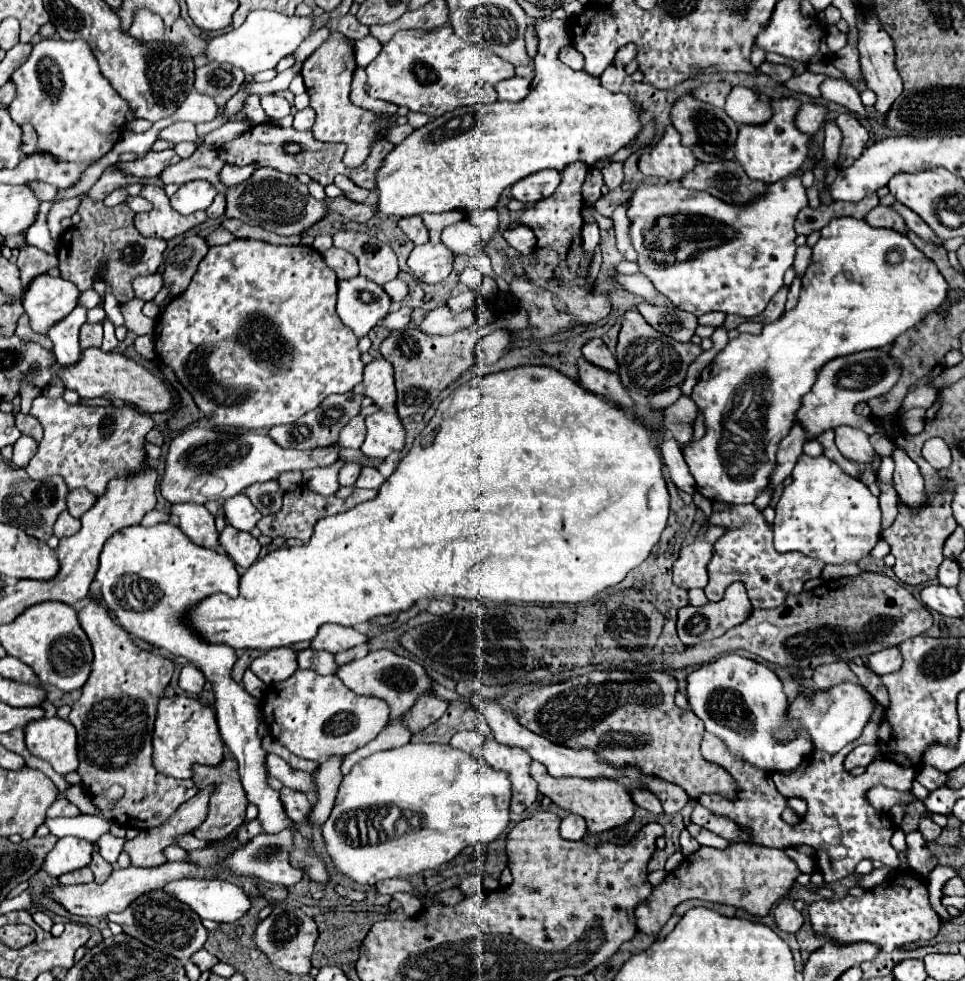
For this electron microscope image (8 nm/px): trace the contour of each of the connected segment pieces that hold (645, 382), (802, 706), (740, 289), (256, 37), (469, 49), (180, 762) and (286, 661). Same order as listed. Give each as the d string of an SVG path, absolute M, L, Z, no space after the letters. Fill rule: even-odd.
M630 309L624 313L622 329L618 335L618 347L616 347L616 361L618 361L618 375L626 391L640 393L644 397L652 397L654 393L666 391L674 385L682 385L686 379L686 371L690 363L702 353L700 345L694 343L678 343L668 335L658 333L654 327L650 327L644 317Z
M840 683L830 691L816 691L816 697L812 697L812 709L808 709L808 701L804 701L804 697L796 697L796 701L788 707L790 723L776 729L774 737L778 743L792 741L796 737L796 731L804 729L810 735L814 751L824 751L832 755L838 753L846 743L852 743L854 739L860 737L864 725L872 715L872 709L874 703L864 687L854 683Z
M788 177L778 181L776 185L768 185L768 193L758 197L752 205L746 207L734 207L728 205L704 191L688 191L684 189L678 181L674 183L664 183L664 185L648 185L642 187L638 193L634 193L630 205L628 205L628 217L632 221L630 225L630 237L632 237L632 245L638 251L638 267L640 271L654 283L654 287L678 309L682 311L690 311L696 317L710 313L710 311L722 311L726 315L734 313L734 315L742 315L746 319L752 319L756 315L760 315L768 301L782 289L784 285L784 273L790 269L790 265L794 263L794 219L798 215L798 211L802 207L808 205L808 197L806 197L806 189L802 185L800 177ZM674 213L688 213L688 215L700 215L700 217L708 217L712 219L714 225L720 225L720 233L722 233L722 243L718 247L712 247L704 253L700 253L698 257L692 257L684 263L674 263L674 265L656 265L650 259L650 249L644 245L644 233L652 229L652 225L656 223L656 219L660 215L674 215Z
M252 11L250 17L242 23L242 27L232 29L230 33L224 33L208 43L206 57L210 61L220 61L220 63L230 63L238 69L242 69L246 75L254 75L266 69L276 67L276 63L294 53L298 45L310 37L314 31L314 19L312 17L288 17L276 11Z
M444 25L440 29L432 31L400 31L396 33L380 51L380 55L366 67L368 81L366 81L366 93L374 99L382 99L394 105L408 107L410 111L426 113L430 117L440 117L448 111L454 111L458 107L470 107L478 103L494 103L496 97L496 81L508 79L514 75L514 65L498 57L494 51L472 45L464 39L460 39L450 25Z
M162 697L154 729L154 765L160 773L190 779L192 765L220 765L224 759L224 741L220 737L214 711L190 697Z
M290 647L288 649L272 649L272 651L260 655L258 659L254 659L250 669L266 685L286 681L298 669L296 653Z

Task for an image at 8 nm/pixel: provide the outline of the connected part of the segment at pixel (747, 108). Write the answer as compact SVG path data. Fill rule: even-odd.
M734 87L726 99L726 113L744 125L764 125L772 119L774 111L768 101L760 101L758 93L748 87Z

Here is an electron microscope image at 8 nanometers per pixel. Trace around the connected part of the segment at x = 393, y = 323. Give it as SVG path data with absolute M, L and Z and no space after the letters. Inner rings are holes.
M398 307L398 309L392 309L388 313L388 317L384 317L380 321L380 325L384 325L388 331L394 331L394 329L404 329L408 323L410 323L410 311L408 307Z

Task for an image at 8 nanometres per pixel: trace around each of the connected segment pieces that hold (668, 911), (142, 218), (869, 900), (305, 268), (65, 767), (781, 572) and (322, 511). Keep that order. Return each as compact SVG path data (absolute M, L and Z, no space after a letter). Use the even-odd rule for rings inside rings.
M756 843L730 845L730 849L724 849L724 851L702 847L694 855L690 855L682 865L670 871L666 879L652 889L650 899L646 899L636 907L636 925L642 933L658 933L672 917L674 909L682 901L688 901L692 897L704 899L710 903L732 905L736 909L744 909L750 915L764 917L768 915L772 905L790 891L798 875L800 871L796 863L784 853L784 849L758 847ZM698 861L700 865L694 865Z
M144 187L142 197L146 197L154 209L150 213L138 213L134 219L136 229L144 237L160 237L164 241L170 241L178 235L188 233L196 225L206 221L206 213L192 213L192 215L180 215L170 207L170 199L162 189L156 187Z
M896 869L892 871L884 883L864 891L860 897L852 897L846 895L842 899L822 899L822 901L814 901L808 905L808 915L810 915L810 925L812 931L820 937L828 937L830 941L834 941L836 945L852 945L852 943L872 943L878 945L880 951L894 951L906 943L914 943L914 941L930 941L938 935L940 931L940 915L932 909L930 899L928 899L928 883L926 877L918 875L912 869Z
M252 239L210 247L190 287L174 297L158 317L156 353L174 369L214 427L230 425L248 431L294 423L328 395L348 393L362 381L364 363L360 361L358 337L336 313L336 285L336 273L314 247L270 245Z
M60 717L32 721L24 733L28 751L48 761L60 775L68 775L78 769L76 729L70 721L64 721Z
M728 505L724 511L714 511L710 515L712 525L722 525L728 531L714 543L714 555L708 563L710 583L704 593L710 601L720 601L724 591L734 581L744 583L750 597L752 609L776 609L788 595L802 593L802 587L808 579L820 577L824 563L802 553L778 553L774 549L772 531L764 521L764 515L752 505Z
M300 485L298 489L284 493L284 507L282 507L282 511L274 513L274 515L268 515L268 517L262 517L258 521L258 529L262 531L262 535L268 535L272 539L274 537L284 537L284 539L296 537L296 539L302 539L304 543L308 543L312 533L314 533L314 525L316 525L318 519L342 513L346 509L352 509L352 507L364 503L364 501L370 501L376 495L378 495L378 491L374 491L374 489L356 489L352 497L338 499L338 497L324 497L324 495L318 495L318 493L312 493L308 487Z

